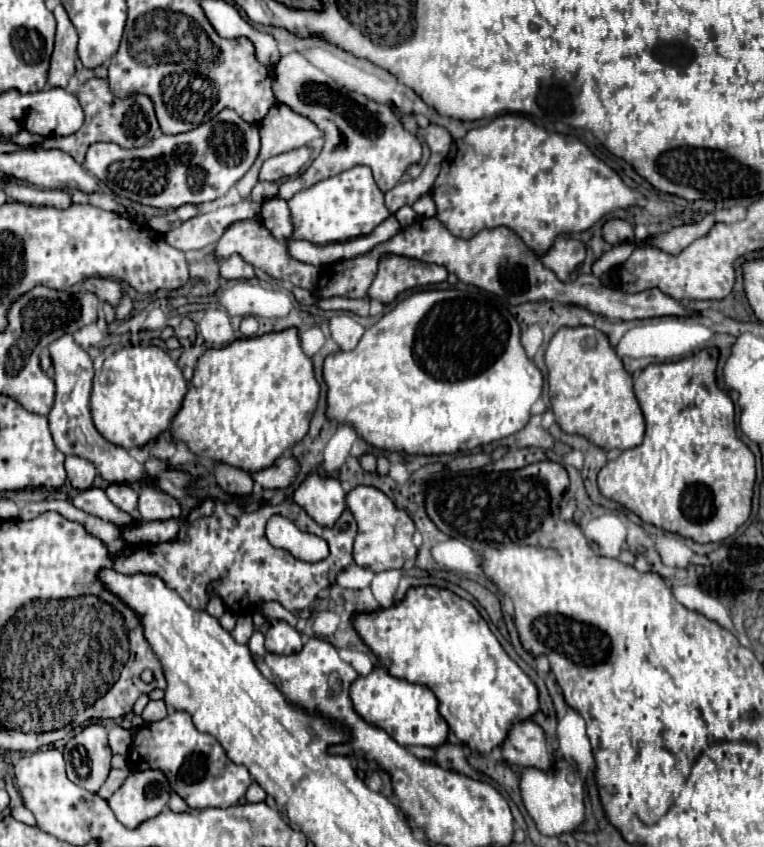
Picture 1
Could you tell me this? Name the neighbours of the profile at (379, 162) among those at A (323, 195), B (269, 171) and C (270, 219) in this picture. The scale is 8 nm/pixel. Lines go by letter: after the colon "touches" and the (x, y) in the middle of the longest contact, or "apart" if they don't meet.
A: touches (340, 173)
B: touches (296, 174)
C: touches (281, 197)

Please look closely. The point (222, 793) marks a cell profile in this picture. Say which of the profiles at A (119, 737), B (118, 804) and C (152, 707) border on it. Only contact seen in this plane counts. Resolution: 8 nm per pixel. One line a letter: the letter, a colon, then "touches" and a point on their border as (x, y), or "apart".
A: touches (131, 742)
B: touches (160, 770)
C: touches (158, 719)

